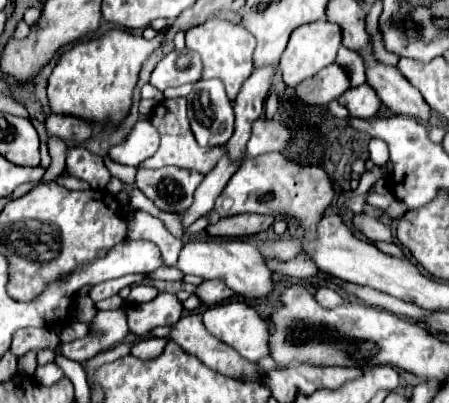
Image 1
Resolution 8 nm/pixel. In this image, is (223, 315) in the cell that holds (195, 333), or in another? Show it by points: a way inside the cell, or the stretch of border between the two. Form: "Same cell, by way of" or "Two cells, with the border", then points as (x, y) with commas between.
Two cells, with the border (201, 315), (206, 330), (212, 336), (215, 336), (220, 342), (236, 350), (246, 360), (257, 363)

